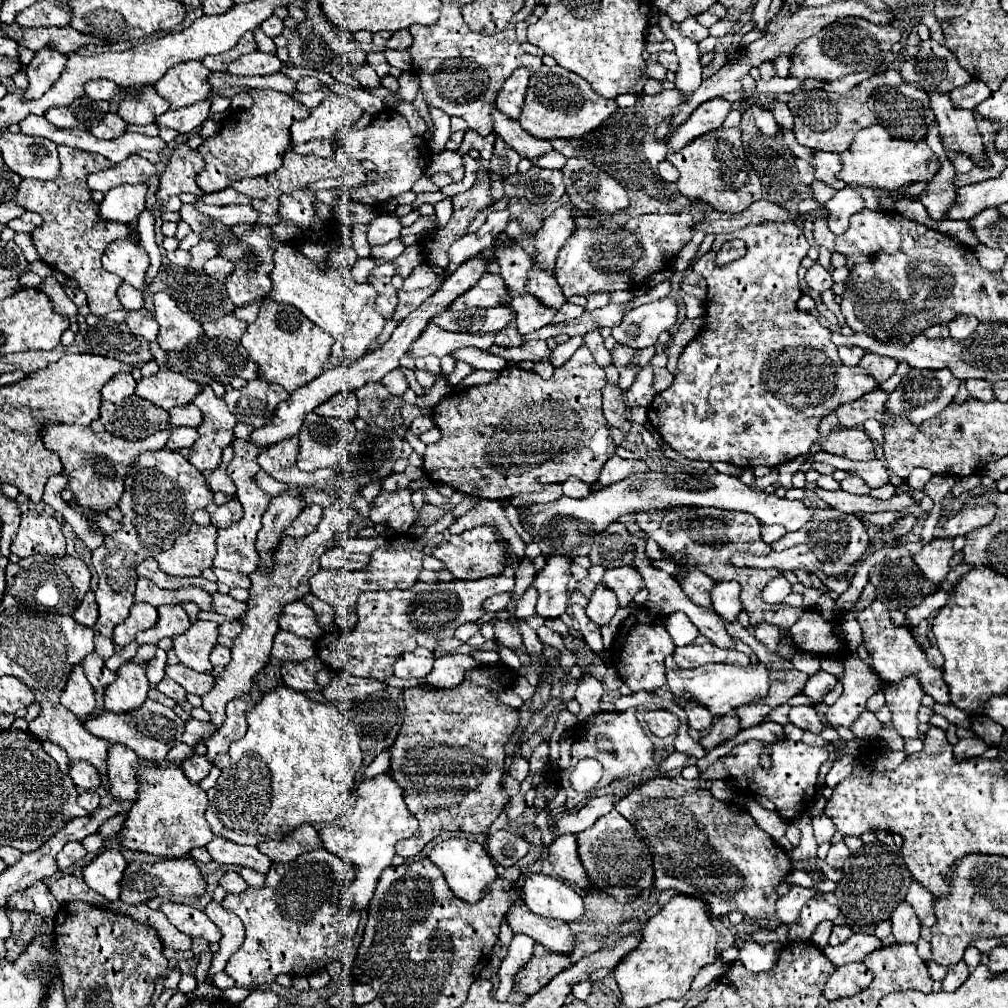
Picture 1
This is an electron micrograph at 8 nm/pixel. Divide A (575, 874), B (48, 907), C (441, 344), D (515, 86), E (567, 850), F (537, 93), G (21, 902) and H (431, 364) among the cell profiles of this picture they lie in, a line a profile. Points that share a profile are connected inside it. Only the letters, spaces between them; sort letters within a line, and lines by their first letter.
A E
B G
C
D
F
H

